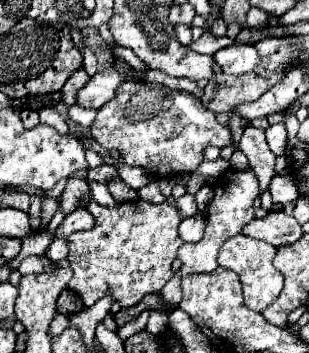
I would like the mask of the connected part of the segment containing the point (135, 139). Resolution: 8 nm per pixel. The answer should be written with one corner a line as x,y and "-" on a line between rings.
141,80
125,82
117,96
99,108
91,134
99,146
117,150
125,164
143,168
155,180
195,172
209,144
223,148
231,142
229,128
219,124
197,96

